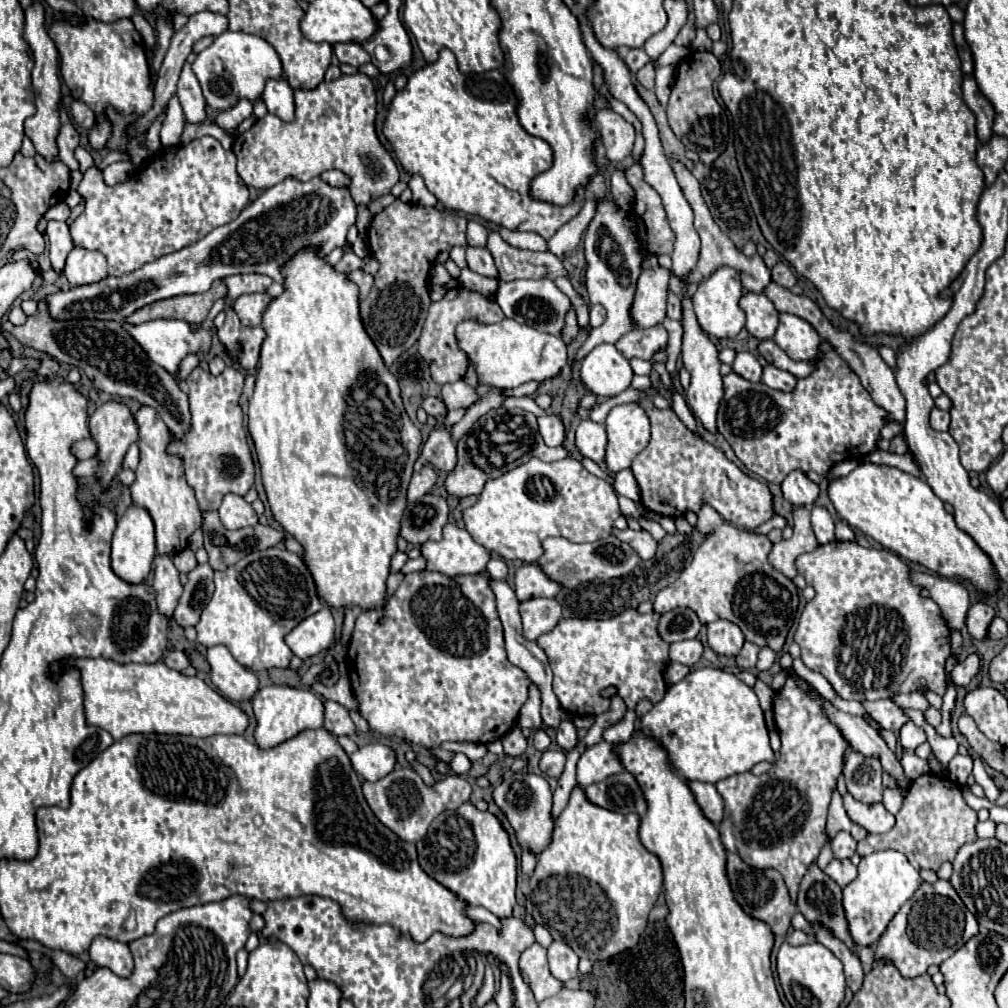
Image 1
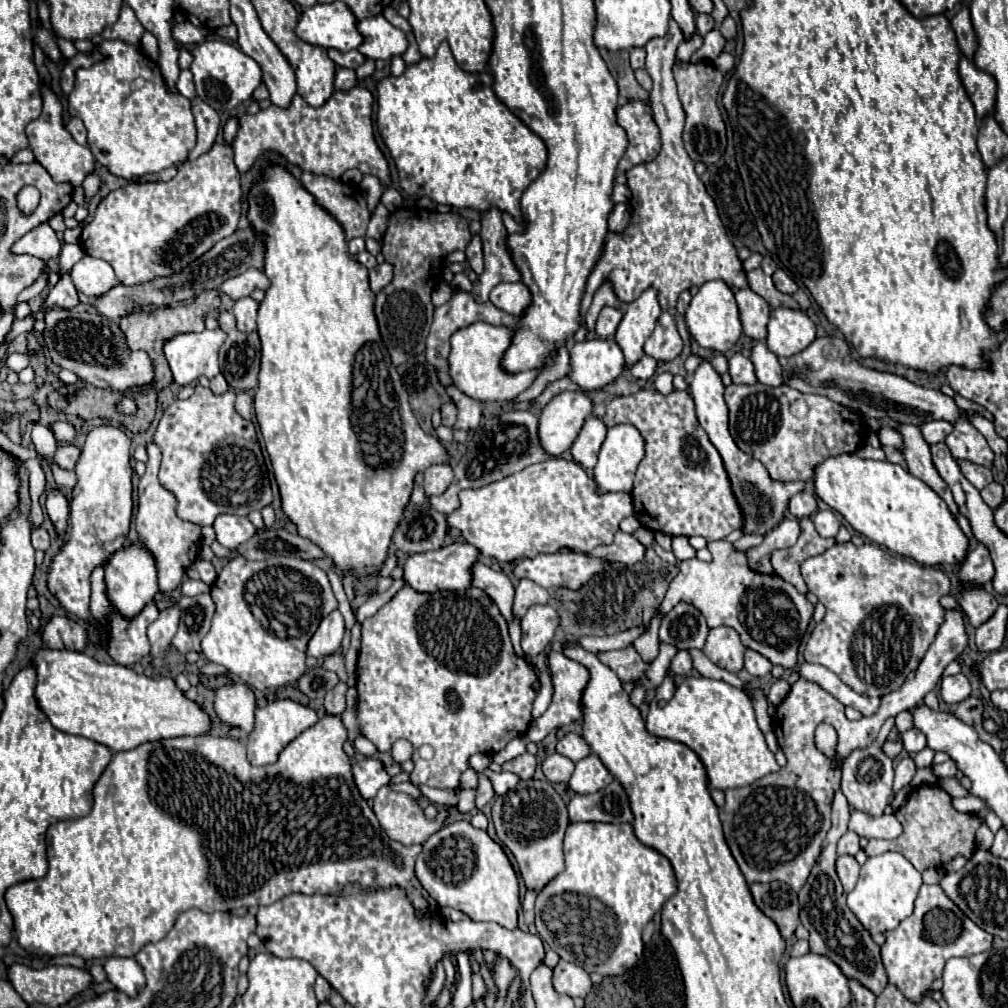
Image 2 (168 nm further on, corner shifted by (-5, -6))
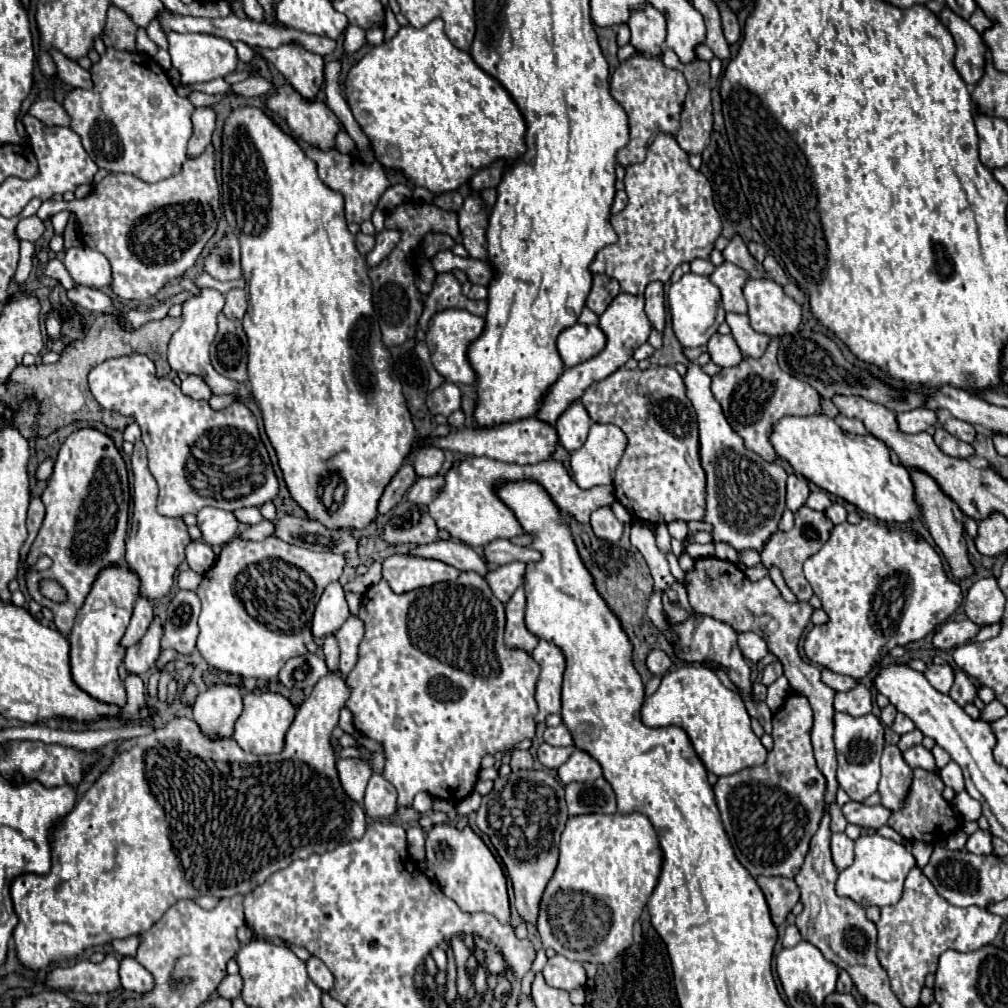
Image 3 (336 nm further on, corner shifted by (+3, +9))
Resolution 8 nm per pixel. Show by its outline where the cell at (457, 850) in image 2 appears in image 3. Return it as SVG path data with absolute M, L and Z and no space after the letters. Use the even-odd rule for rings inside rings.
M436 825L426 835L426 861L422 863L422 869L430 879L434 879L440 889L458 903L458 907L466 913L478 913L486 911L494 915L500 923L510 923L510 905L508 905L508 893L506 893L506 877L490 853L490 849L484 845L484 841L470 829L456 829L454 825Z

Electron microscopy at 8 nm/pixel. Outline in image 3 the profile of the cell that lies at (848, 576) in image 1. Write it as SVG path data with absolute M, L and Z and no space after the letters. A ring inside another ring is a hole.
M862 519L856 525L836 525L828 543L824 543L822 549L804 563L804 575L814 589L814 595L822 601L822 609L830 617L826 625L816 625L808 631L804 651L812 663L854 679L868 677L892 647L908 645L936 631L964 599L960 585L946 575L942 559L930 543L918 539L916 531L880 525L872 519Z

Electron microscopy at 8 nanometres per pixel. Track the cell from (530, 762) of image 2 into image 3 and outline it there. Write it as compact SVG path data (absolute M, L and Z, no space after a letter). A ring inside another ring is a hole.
M514 751L512 753L512 763L510 763L512 771L520 771L520 769L532 769L532 755L528 751Z

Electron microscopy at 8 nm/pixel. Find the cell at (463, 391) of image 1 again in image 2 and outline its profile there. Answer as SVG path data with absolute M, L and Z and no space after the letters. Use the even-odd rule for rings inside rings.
M448 386L446 392L458 408L458 422L454 424L454 428L462 428L462 430L478 428L482 412L484 412L484 402L464 396L464 392L460 392L456 386Z

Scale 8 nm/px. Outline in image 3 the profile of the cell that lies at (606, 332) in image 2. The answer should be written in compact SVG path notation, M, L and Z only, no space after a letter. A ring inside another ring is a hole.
M594 275L594 283L586 299L586 307L592 309L596 315L602 315L618 293L620 293L620 285L616 279L608 275Z

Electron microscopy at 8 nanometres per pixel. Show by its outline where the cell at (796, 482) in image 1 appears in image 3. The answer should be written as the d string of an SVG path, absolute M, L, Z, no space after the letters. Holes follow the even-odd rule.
M790 475L788 477L788 495L786 495L786 505L790 511L798 511L806 499L808 499L808 481L796 477L796 475Z

